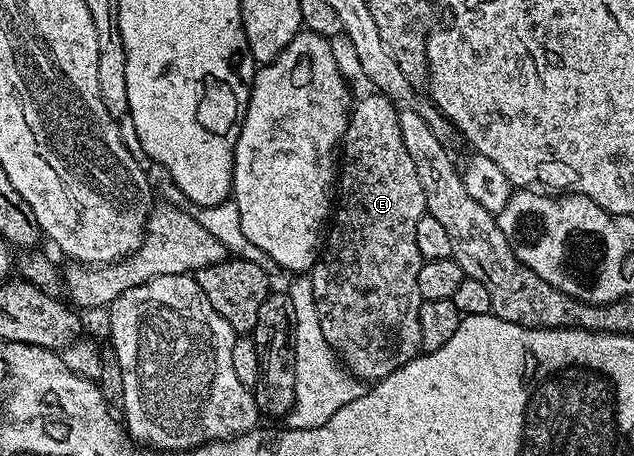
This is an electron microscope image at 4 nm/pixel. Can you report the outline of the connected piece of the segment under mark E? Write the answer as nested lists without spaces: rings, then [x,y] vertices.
[[[376,91],[360,98],[352,106],[343,144],[339,149],[339,192],[335,197],[335,212],[332,214],[331,224],[328,226],[327,236],[323,241],[323,248],[320,250],[317,260],[313,262],[311,270],[315,311],[319,311],[319,327],[323,327],[323,339],[327,339],[327,343],[339,358],[340,364],[352,376],[365,383],[380,381],[381,378],[391,375],[407,362],[414,361],[422,352],[421,328],[419,327],[419,307],[422,299],[417,284],[422,260],[419,255],[419,247],[415,244],[415,226],[419,224],[421,217],[426,216],[425,196],[423,195],[423,183],[419,183],[419,175],[415,171],[415,163],[411,163],[411,155],[407,155],[407,147],[403,147],[403,135],[399,131],[397,110],[398,106],[394,102]]]

